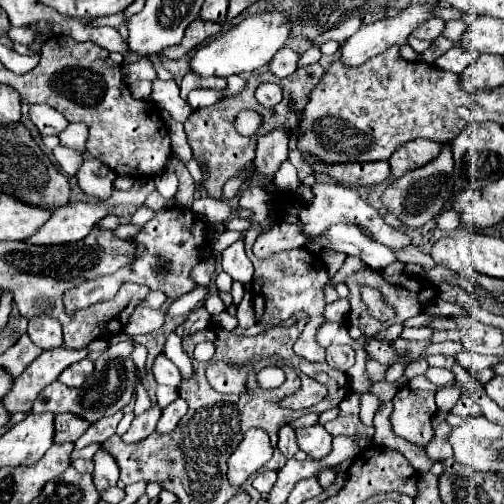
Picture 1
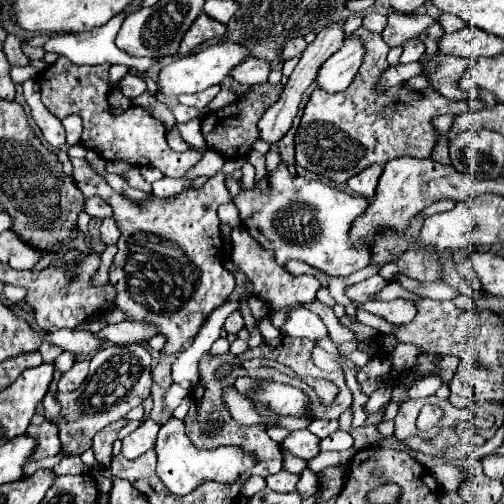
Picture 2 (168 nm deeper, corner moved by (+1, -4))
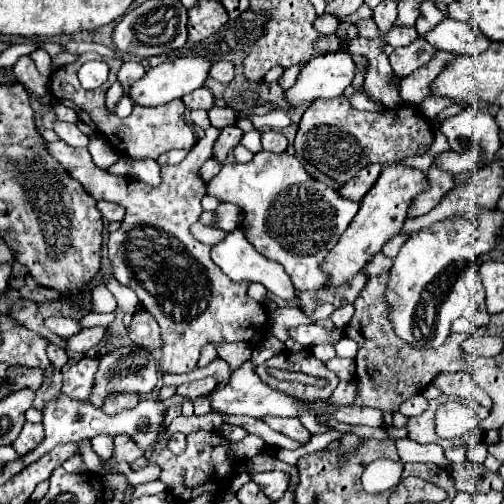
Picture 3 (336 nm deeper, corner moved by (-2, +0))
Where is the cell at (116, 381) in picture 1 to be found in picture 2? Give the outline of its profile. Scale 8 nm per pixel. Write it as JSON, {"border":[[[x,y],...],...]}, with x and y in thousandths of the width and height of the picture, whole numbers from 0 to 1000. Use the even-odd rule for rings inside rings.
{"border":[[[220,683],[196,694],[181,714],[181,734],[161,770],[145,778],[113,778],[109,794],[121,802],[121,825],[109,833],[125,897],[157,905],[181,889],[185,865],[212,841],[244,829],[256,813],[284,802],[300,778],[300,702],[288,683]]]}

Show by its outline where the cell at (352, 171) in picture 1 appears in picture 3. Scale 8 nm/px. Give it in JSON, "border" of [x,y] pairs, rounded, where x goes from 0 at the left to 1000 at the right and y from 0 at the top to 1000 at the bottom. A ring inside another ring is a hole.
{"border":[[[730,325],[730,333],[718,333],[714,345],[706,345],[698,357],[690,357],[683,369],[671,373],[671,385],[679,393],[694,393],[702,401],[718,401],[718,393],[730,385],[730,377],[742,369],[758,341],[754,325]]]}

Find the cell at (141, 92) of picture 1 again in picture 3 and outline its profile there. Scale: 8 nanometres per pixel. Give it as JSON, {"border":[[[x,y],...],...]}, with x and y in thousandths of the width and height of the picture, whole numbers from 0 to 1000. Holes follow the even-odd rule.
{"border":[[[246,123],[234,139],[234,163],[242,167],[246,183],[254,183],[258,167],[266,167],[270,159],[278,159],[286,151],[286,131],[278,123]]]}

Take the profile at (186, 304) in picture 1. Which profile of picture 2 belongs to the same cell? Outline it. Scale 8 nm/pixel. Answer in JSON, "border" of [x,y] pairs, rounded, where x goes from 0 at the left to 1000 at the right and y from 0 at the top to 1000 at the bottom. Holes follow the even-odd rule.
{"border":[[[244,635],[232,643],[212,643],[192,667],[208,671],[224,683],[256,683],[256,679],[292,679],[308,667],[308,647],[292,647],[292,639],[260,639]]]}

